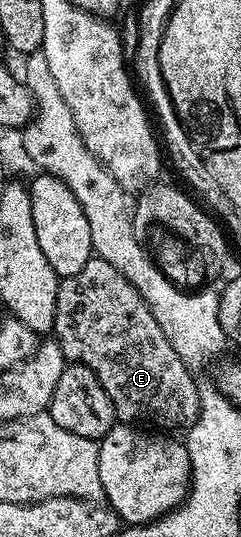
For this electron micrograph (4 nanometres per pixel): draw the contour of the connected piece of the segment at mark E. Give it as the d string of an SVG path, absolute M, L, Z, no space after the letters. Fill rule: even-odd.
M93 257L86 261L86 265L82 265L79 273L63 276L59 284L56 294L55 342L60 344L60 352L69 364L83 363L95 373L114 405L117 420L132 425L140 421L136 419L145 419L163 429L168 419L176 419L176 415L180 415L181 429L194 426L200 415L201 388L196 388L192 380L193 372L184 364L182 357L174 353L174 345L166 333L162 333L162 325L158 325L154 313L150 313L144 299L130 286L128 279L122 277L122 273L118 273L110 261Z

